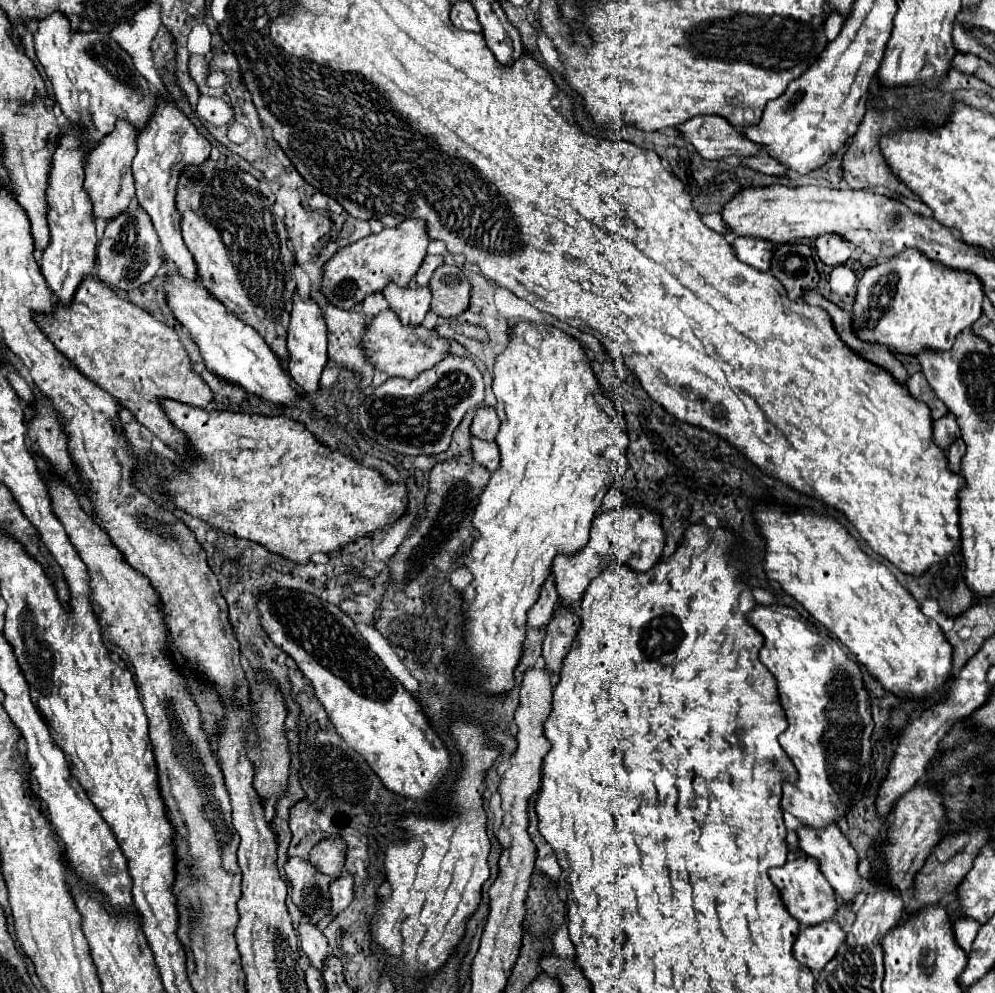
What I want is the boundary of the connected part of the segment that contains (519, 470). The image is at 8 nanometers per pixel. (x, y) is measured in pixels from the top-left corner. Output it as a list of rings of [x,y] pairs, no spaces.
[[[519,323],[513,329],[507,349],[497,357],[493,367],[493,393],[501,421],[495,437],[501,461],[473,511],[471,523],[481,539],[475,539],[469,555],[463,557],[465,567],[473,573],[473,581],[463,589],[463,609],[467,603],[463,645],[475,669],[485,677],[477,685],[479,691],[505,695],[513,689],[513,673],[523,655],[527,611],[537,601],[555,555],[575,555],[589,543],[589,527],[605,493],[629,467],[625,457],[629,437],[617,407],[601,393],[601,385],[589,367],[581,343],[557,327],[545,329],[535,323]]]

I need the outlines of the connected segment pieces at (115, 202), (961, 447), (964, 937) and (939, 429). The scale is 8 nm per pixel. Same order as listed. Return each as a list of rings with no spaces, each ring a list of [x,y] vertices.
[[[119,121],[113,133],[101,139],[101,143],[91,151],[85,165],[85,191],[93,205],[93,217],[111,221],[117,215],[125,213],[129,201],[135,197],[131,161],[137,153],[137,131],[127,121]]]
[[[957,439],[949,449],[947,449],[947,463],[949,463],[949,471],[959,473],[959,465],[961,465],[961,457],[965,453],[965,443],[963,439]]]
[[[957,919],[953,923],[953,933],[955,933],[955,941],[957,945],[967,953],[971,951],[971,945],[973,945],[973,939],[979,931],[979,923],[977,921],[971,921],[971,919]]]
[[[951,413],[933,421],[933,441],[939,449],[947,449],[953,443],[953,439],[957,439],[957,437],[959,437],[959,427]]]

